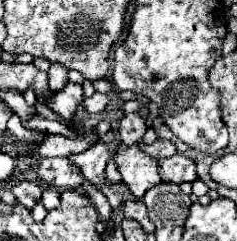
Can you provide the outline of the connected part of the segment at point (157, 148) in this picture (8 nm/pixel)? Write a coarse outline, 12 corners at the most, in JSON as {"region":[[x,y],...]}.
{"region":[[155,141],[141,145],[147,155],[157,159],[177,153],[175,145],[169,141]]}

